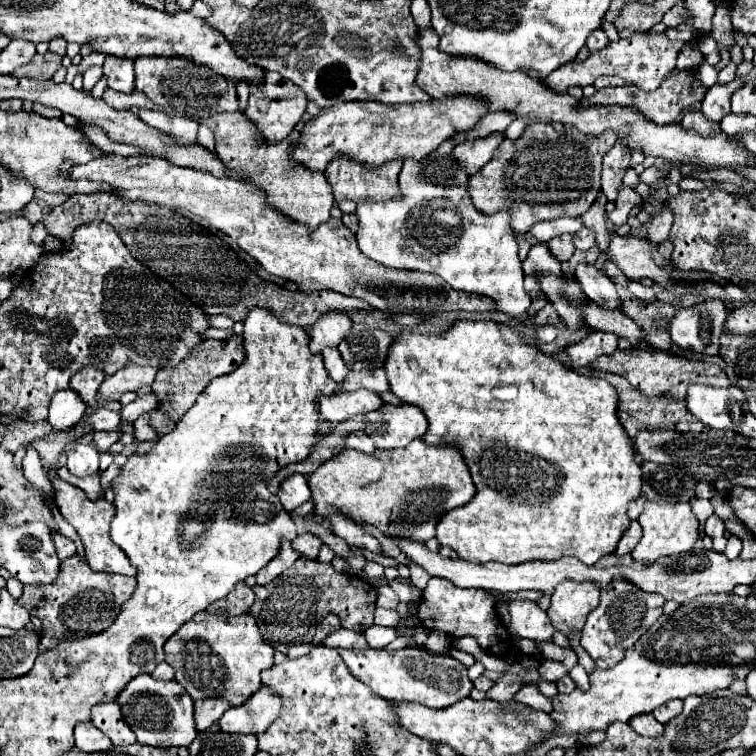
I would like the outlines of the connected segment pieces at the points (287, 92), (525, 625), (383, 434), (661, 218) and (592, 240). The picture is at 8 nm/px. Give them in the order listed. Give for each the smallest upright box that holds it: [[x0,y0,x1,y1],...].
[[244,71,308,141],[508,601,554,641],[366,403,428,449],[648,205,672,243],[574,227,596,251]]

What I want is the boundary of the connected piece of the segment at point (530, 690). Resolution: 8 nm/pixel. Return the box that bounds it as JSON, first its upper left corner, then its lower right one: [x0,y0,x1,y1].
[514,685,552,713]

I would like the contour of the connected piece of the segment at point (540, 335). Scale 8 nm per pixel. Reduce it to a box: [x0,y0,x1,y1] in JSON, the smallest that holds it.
[536,325,558,343]

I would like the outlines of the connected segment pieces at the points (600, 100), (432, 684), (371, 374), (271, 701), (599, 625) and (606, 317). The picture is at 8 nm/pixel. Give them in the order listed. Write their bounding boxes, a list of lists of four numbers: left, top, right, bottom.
[[580,67,706,125],[338,647,474,709],[338,367,388,393],[220,685,282,733],[582,577,662,667],[578,301,644,345]]

